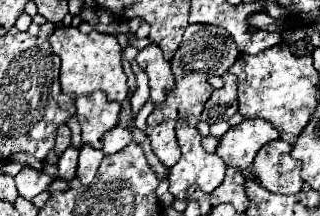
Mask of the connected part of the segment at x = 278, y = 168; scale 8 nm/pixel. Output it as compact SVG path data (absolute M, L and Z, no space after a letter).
M277 139L273 143L267 143L257 153L251 173L255 179L273 193L297 193L301 191L303 179L301 179L301 161L293 159L291 145Z

